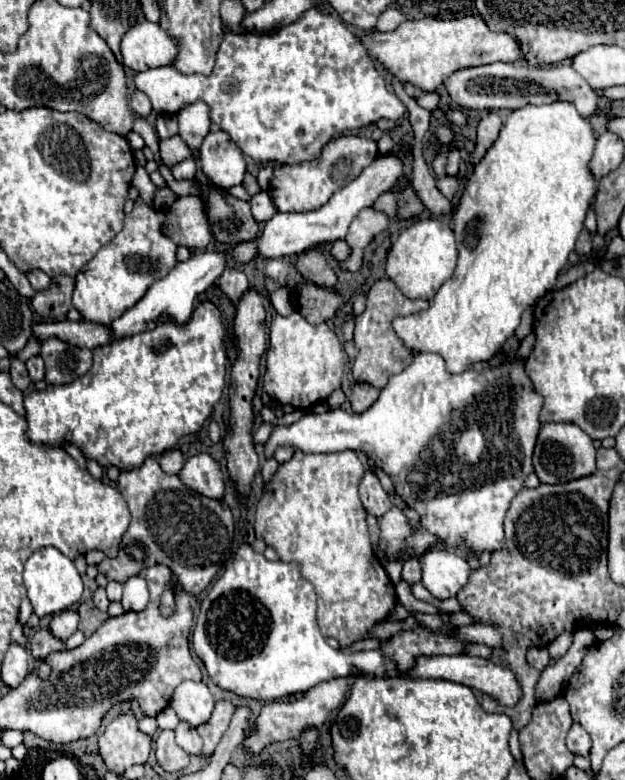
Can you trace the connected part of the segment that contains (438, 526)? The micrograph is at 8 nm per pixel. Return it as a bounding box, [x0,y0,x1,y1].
[264,352,542,558]

